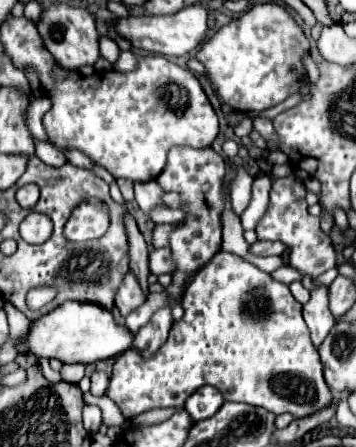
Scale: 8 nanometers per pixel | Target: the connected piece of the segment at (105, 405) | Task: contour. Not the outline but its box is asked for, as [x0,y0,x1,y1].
[83,391,128,429]

